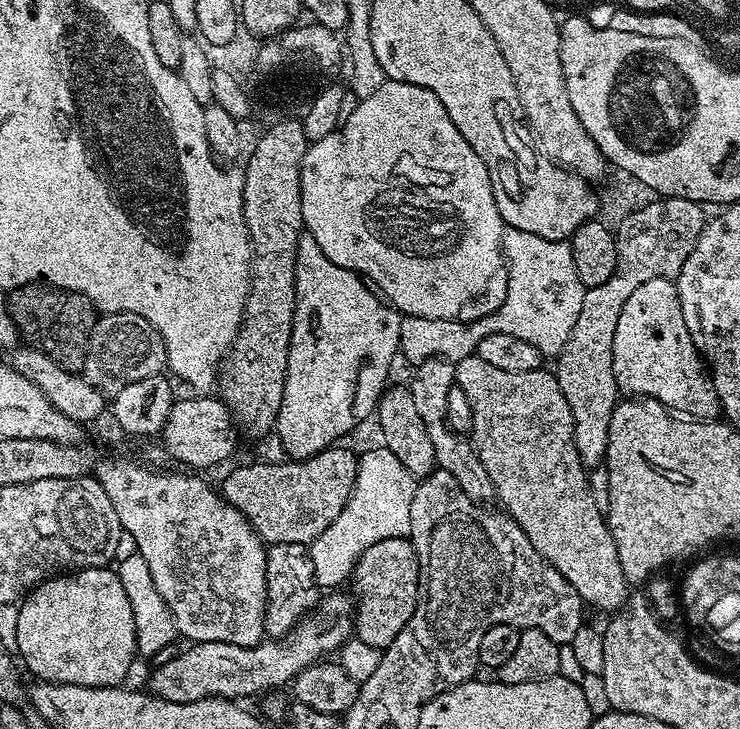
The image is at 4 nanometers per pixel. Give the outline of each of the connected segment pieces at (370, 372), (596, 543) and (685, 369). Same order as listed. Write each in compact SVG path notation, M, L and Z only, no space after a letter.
M307 234L301 235L298 242L298 254L296 255L296 269L294 270L296 279L296 309L294 310L294 326L290 334L290 354L288 355L288 365L286 366L286 382L284 383L284 393L282 394L282 406L278 410L278 418L274 429L274 436L280 439L280 444L289 453L291 459L304 460L308 456L318 454L323 448L333 447L337 443L339 436L344 436L356 424L356 395L359 392L373 392L379 394L384 391L389 383L388 371L392 368L392 359L397 359L400 351L400 321L401 313L389 306L361 277L356 273L346 270L342 266L334 266L326 254L322 254L322 246L314 242L314 238Z
M475 354L455 361L454 367L456 370L455 387L458 389L459 395L461 392L468 399L468 408L472 411L470 439L482 466L486 466L486 474L490 474L490 482L496 491L495 499L500 500L499 507L507 512L514 522L518 522L518 526L522 526L522 530L526 534L526 538L530 538L534 550L538 550L538 554L542 554L542 558L546 558L546 562L550 562L550 566L554 566L554 570L558 570L558 574L562 574L562 578L566 578L566 582L570 582L570 586L574 586L574 590L578 590L578 594L589 609L601 608L602 611L608 612L607 614L612 614L623 608L628 603L630 585L628 579L622 574L622 562L618 562L618 546L614 546L614 538L608 529L605 513L600 512L598 506L594 506L590 476L580 461L580 452L574 442L574 418L570 414L570 402L566 402L566 398L558 386L555 371L548 369L547 372L547 367L541 366L534 370L525 370L522 374L513 374L510 370L498 370L495 366L490 366L490 362L486 362Z
M650 278L630 294L622 314L618 314L618 326L614 326L612 361L616 387L629 397L656 400L693 420L716 420L721 415L711 375L690 338L690 330L686 330L675 279Z

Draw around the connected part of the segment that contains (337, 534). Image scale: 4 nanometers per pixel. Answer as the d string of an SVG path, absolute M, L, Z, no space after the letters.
M377 446L369 450L368 464L360 462L356 465L356 481L342 514L338 514L338 518L334 518L328 529L310 545L317 584L336 586L339 580L347 581L358 558L362 558L364 551L374 546L374 542L382 542L382 538L408 536L410 502L414 502L417 483L417 477L412 476L388 448Z

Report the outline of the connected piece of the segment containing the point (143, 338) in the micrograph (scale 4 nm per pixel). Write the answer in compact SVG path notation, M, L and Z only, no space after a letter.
M109 312L97 319L88 336L82 374L101 392L114 394L138 378L161 375L168 361L163 336L139 312Z

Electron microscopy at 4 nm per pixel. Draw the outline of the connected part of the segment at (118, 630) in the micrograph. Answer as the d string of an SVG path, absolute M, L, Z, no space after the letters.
M111 567L103 568L81 568L67 574L53 576L44 581L43 584L32 589L18 604L18 646L16 652L24 659L24 664L36 675L35 679L49 684L77 684L87 688L115 688L125 683L128 671L132 668L132 659L137 659L136 635L134 634L134 613L131 609L130 599L126 598L126 589L118 578L118 574Z

